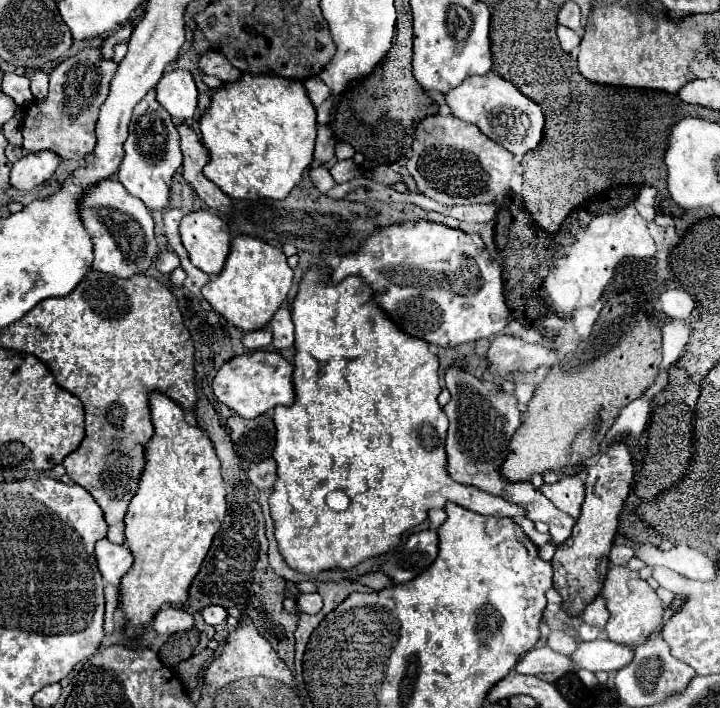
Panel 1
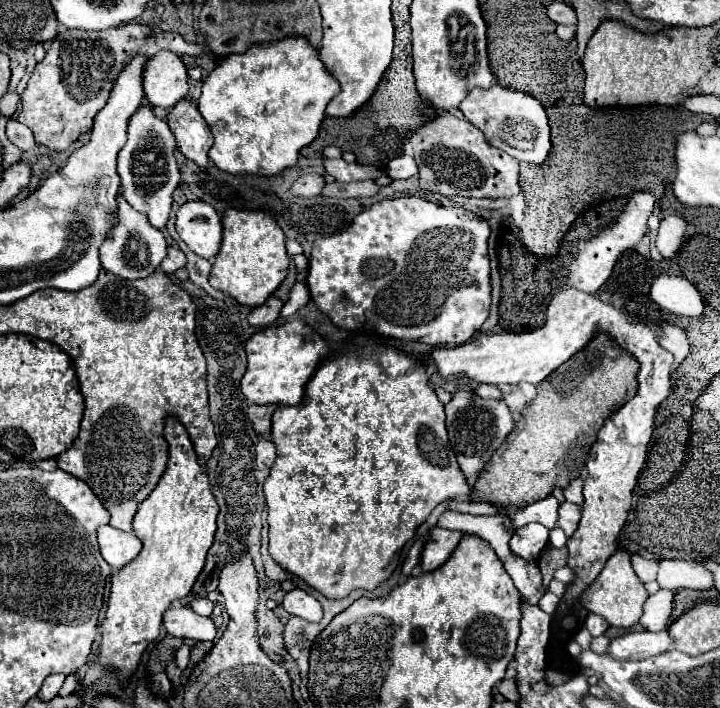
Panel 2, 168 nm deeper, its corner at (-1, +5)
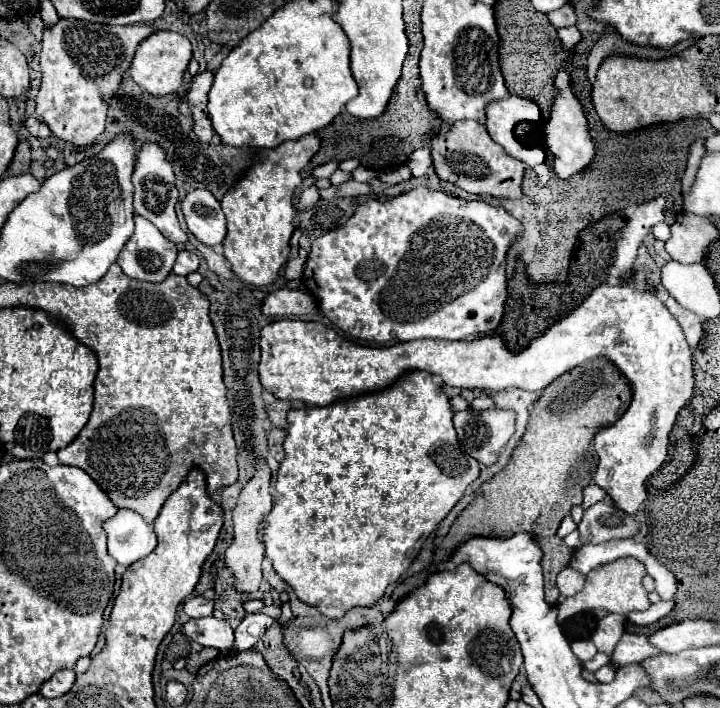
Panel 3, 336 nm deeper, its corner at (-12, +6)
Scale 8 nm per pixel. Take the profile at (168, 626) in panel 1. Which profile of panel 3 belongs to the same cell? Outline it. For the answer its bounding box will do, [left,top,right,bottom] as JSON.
[184,616,234,650]

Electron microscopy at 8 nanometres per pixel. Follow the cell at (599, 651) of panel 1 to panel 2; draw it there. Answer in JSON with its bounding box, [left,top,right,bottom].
[607,633,673,661]

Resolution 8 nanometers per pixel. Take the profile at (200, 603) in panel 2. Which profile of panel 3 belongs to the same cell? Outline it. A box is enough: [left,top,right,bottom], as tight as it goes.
[184,596,214,618]

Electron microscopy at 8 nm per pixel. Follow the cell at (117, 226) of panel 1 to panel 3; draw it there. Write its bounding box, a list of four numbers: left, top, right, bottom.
[118,216,174,282]

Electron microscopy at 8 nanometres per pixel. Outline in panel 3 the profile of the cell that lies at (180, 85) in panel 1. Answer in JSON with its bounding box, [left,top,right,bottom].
[128,30,192,96]

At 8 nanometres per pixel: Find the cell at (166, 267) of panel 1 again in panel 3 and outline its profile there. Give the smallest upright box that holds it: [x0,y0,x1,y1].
[174,250,198,276]

